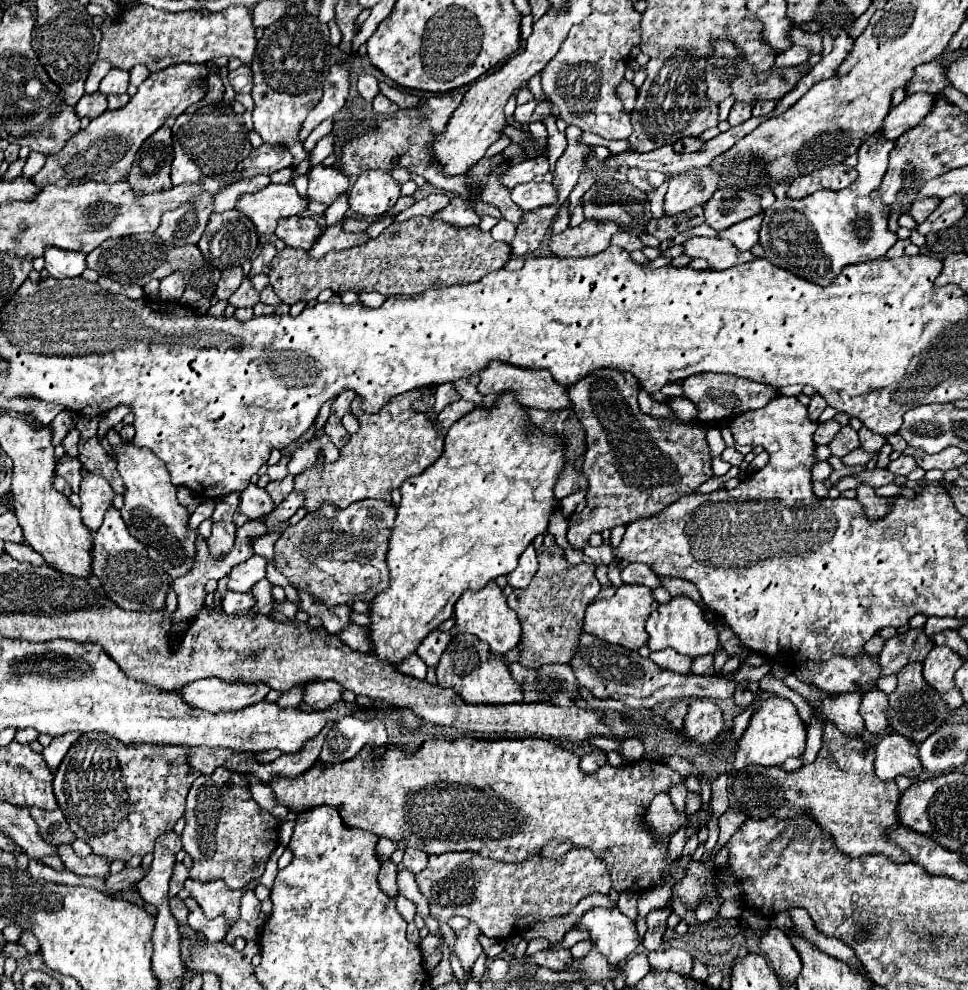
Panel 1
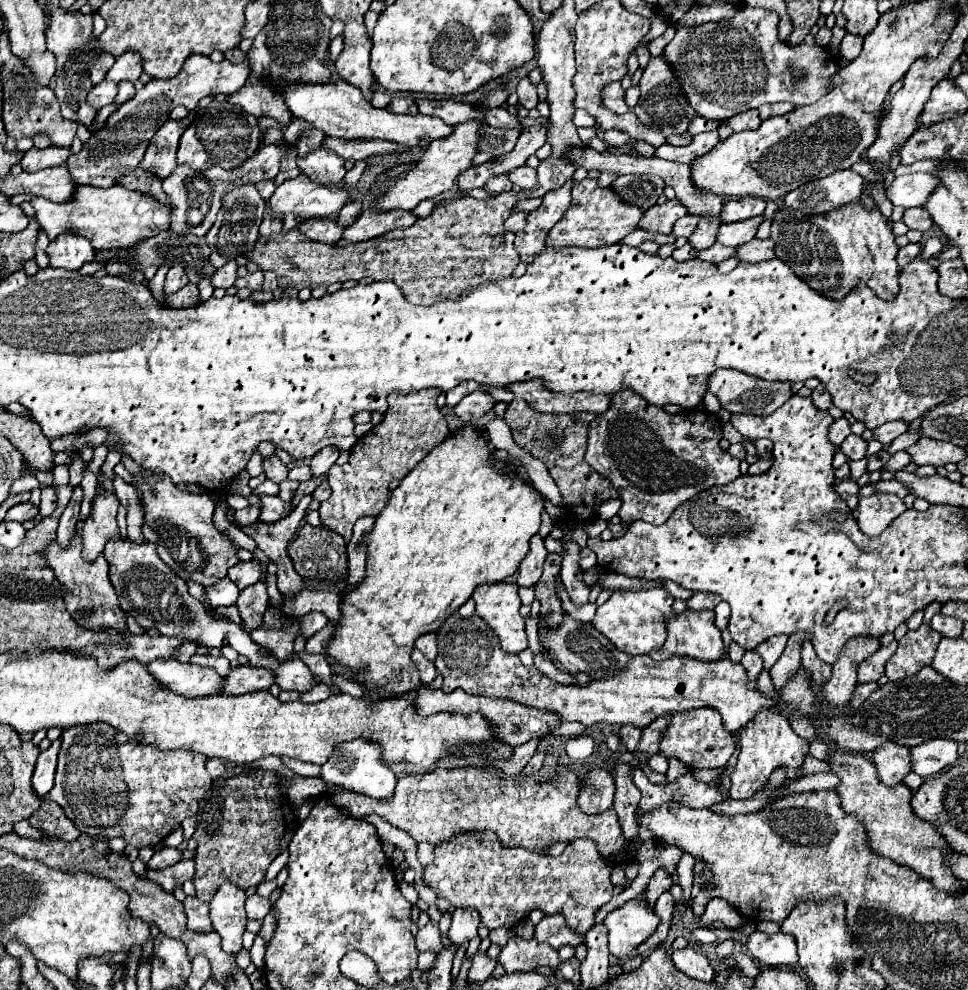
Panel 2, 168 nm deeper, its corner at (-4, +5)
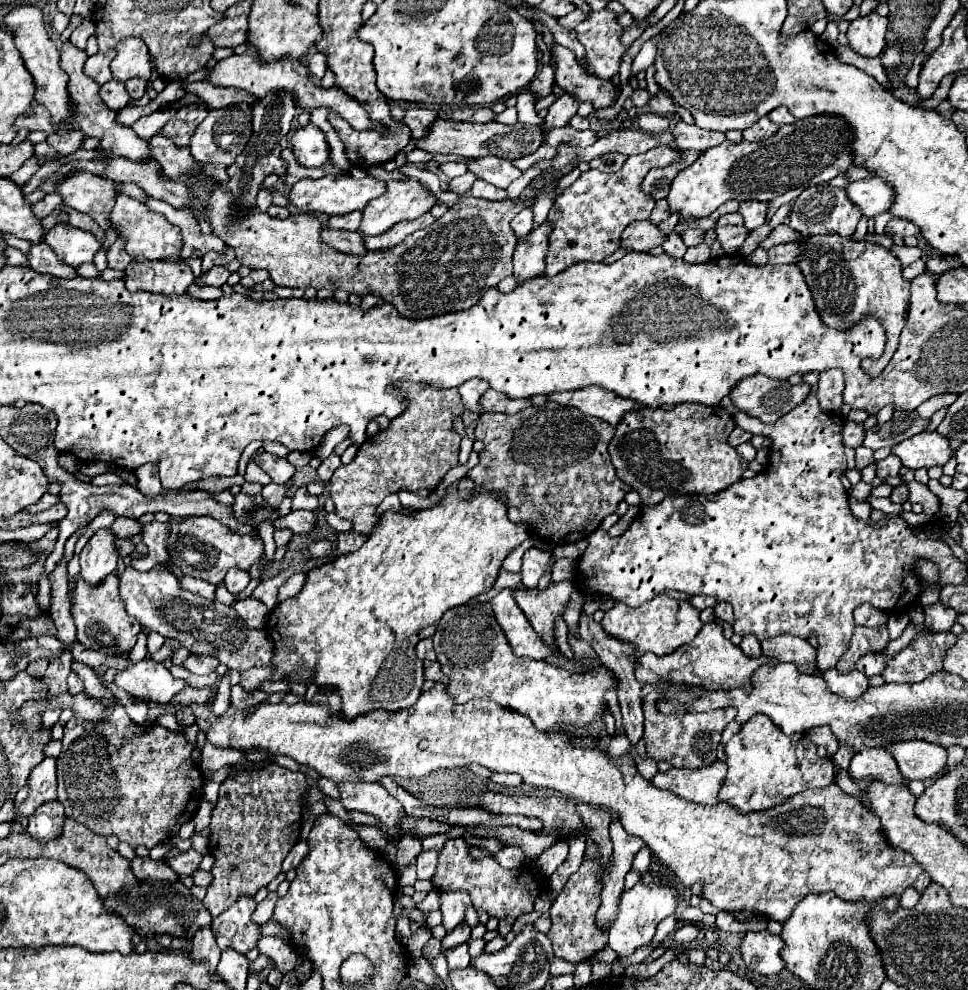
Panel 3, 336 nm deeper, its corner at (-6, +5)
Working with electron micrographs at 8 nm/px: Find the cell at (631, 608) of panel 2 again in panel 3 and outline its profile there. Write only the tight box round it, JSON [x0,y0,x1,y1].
[602,594,702,660]

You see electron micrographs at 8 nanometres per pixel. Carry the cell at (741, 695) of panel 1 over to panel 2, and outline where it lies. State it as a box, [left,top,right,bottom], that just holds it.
[740,650,764,680]

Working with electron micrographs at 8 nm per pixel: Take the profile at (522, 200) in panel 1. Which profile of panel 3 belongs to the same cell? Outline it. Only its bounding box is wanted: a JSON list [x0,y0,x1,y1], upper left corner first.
[468,156,522,188]

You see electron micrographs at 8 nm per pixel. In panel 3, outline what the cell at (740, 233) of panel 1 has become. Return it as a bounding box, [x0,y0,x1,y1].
[716,226,750,252]

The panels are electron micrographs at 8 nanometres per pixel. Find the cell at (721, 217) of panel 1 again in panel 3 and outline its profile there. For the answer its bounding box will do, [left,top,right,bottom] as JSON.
[738,200,766,230]

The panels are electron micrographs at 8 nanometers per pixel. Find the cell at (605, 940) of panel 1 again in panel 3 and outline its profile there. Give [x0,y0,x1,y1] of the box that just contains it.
[608,880,678,956]

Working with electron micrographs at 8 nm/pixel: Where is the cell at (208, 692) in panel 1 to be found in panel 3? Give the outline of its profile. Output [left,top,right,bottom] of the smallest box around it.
[114,656,188,702]

